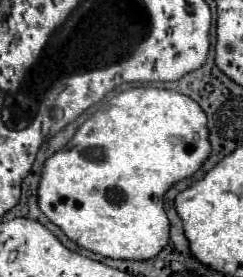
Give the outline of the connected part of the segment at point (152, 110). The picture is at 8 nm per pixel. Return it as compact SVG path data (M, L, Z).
M128 88L120 94L116 94L114 98L108 100L108 108L98 110L94 116L90 116L82 126L78 126L76 134L72 136L72 140L68 142L66 148L54 152L50 158L46 158L44 166L42 166L42 174L40 174L40 186L38 186L38 206L40 210L48 216L50 222L54 222L72 242L76 242L78 246L106 256L106 258L122 258L122 260L148 260L154 258L166 244L168 244L168 218L162 206L162 196L166 194L166 190L178 182L184 180L188 176L192 176L202 162L208 158L210 154L210 142L208 142L208 134L206 134L206 114L202 114L202 108L188 96L172 92L172 90L162 90L162 88Z

